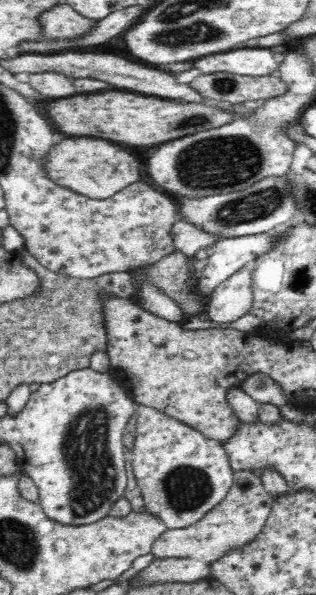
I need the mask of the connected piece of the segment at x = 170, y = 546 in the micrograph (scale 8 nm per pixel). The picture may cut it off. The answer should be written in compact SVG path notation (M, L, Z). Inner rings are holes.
M252 470L235 471L234 482L224 500L197 523L182 529L167 529L154 541L151 552L155 558L193 558L202 562L216 562L228 550L254 540L262 532L276 500L276 493L268 492L261 477Z

